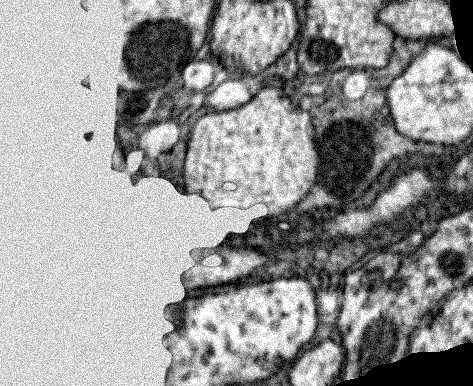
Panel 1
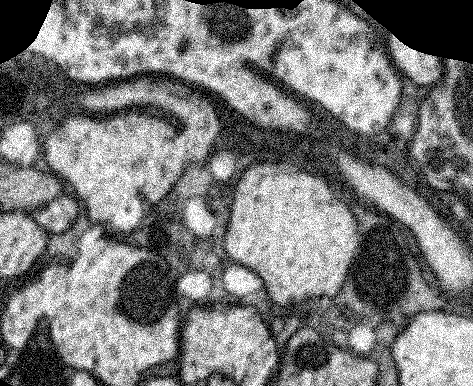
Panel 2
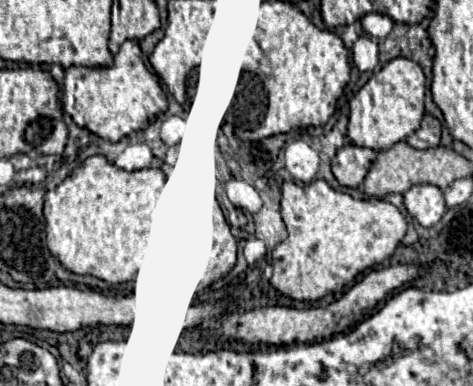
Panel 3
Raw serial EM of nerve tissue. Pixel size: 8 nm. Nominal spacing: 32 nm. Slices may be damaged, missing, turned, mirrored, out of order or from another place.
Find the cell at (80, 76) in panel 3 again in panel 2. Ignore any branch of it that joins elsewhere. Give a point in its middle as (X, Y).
(231, 339)

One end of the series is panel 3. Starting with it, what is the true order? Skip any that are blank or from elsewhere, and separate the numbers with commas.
3, 2, 1

